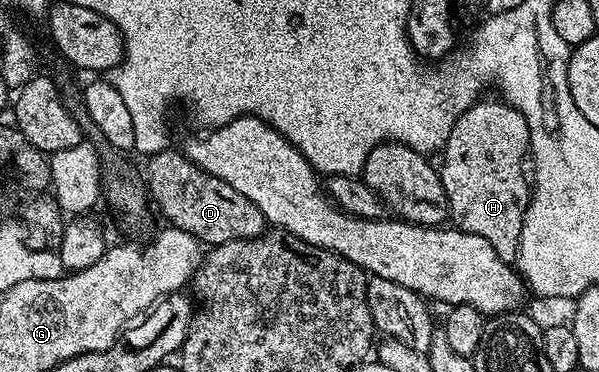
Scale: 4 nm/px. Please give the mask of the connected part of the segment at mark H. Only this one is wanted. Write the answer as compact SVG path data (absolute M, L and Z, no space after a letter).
M502 99L487 100L476 101L457 119L441 150L443 165L438 166L439 178L445 187L450 220L466 233L481 235L503 261L511 263L519 255L521 227L531 202L531 136L521 111Z

